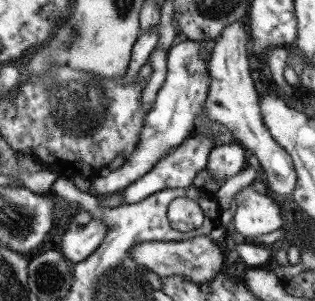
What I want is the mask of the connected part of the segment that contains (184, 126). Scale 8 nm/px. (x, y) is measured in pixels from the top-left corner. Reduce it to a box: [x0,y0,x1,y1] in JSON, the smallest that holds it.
[90,40,210,199]

